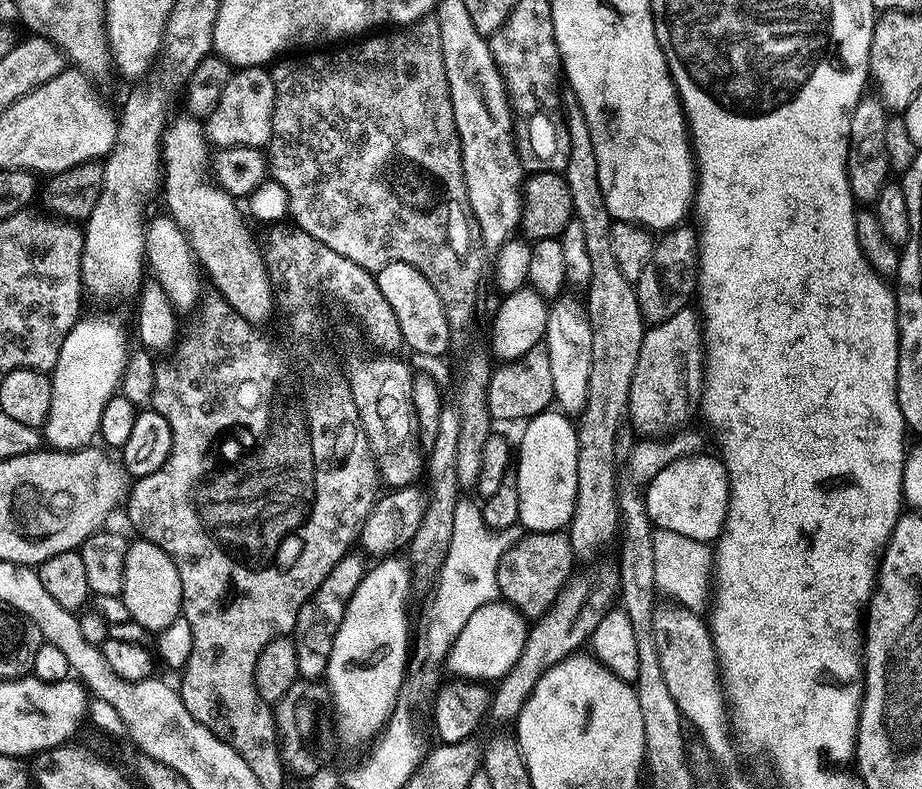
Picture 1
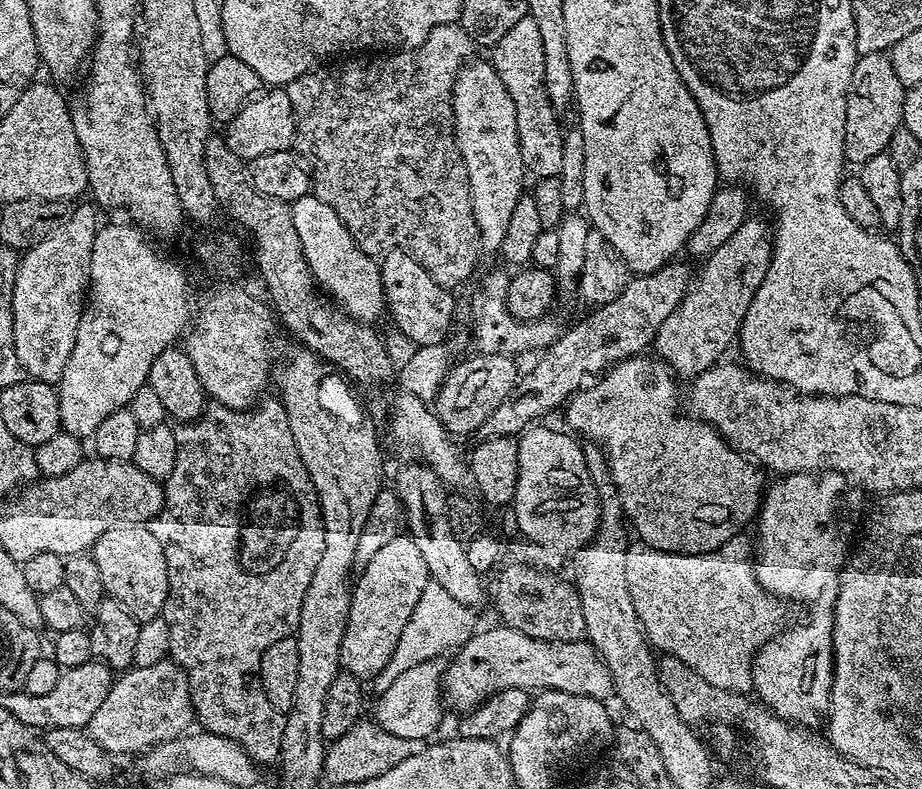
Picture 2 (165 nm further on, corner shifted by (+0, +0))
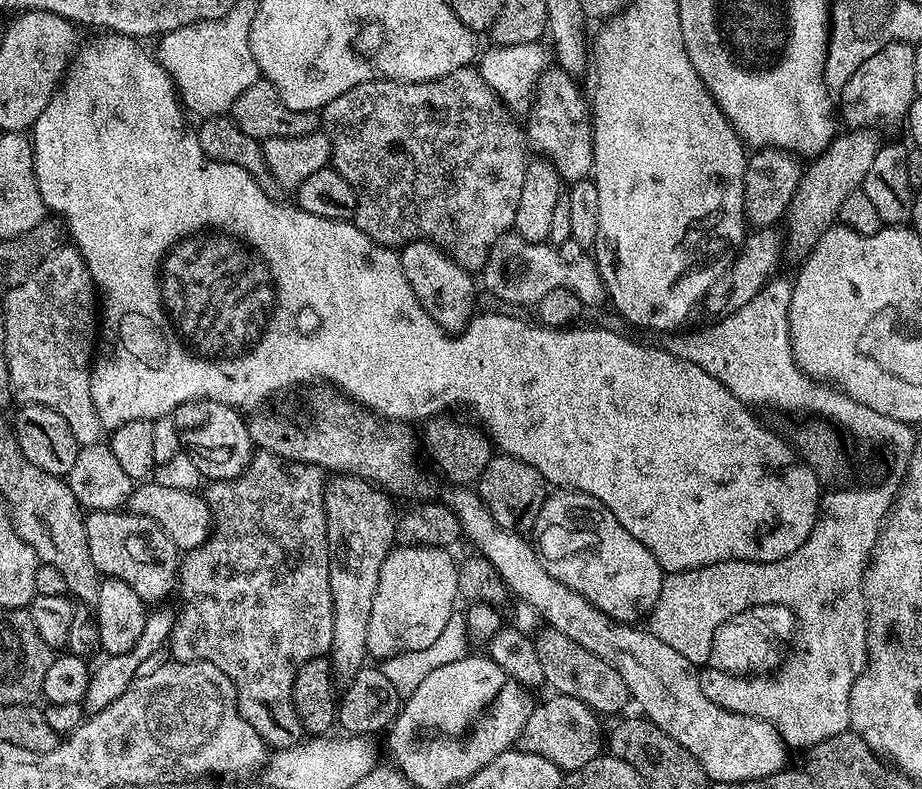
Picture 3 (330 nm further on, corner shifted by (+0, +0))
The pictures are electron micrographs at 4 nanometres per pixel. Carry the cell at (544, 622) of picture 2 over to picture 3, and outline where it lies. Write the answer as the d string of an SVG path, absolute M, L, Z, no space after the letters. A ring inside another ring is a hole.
M544 630L544 633L537 640L534 640L534 647L538 662L542 666L544 684L547 687L552 687L551 691L553 693L578 698L597 714L619 713L624 708L622 707L623 704L626 702L629 703L628 687L622 682L622 678L615 670L609 668L603 660L599 660L594 654L590 654L590 650L586 650L586 646L578 646L578 642L574 642L574 638L566 638L566 634L562 634L561 632Z

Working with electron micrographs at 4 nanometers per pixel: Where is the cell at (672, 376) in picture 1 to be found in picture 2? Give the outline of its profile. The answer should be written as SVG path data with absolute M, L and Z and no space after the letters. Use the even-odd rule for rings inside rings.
M750 216L744 220L742 226L730 236L729 241L724 242L718 250L711 253L703 261L703 268L697 273L695 282L684 296L674 313L662 322L658 328L658 334L652 343L655 355L663 360L677 377L695 378L700 376L708 368L719 363L727 350L728 346L737 339L740 327L753 301L754 294L757 293L763 278L769 272L770 262L772 261L772 232L767 224L760 218Z

